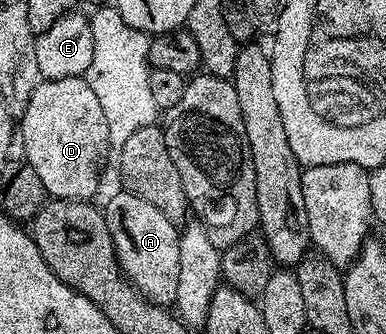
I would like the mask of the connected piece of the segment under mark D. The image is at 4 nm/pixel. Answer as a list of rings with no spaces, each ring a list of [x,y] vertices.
[[[84,77],[40,81],[19,118],[19,142],[23,144],[24,159],[39,175],[50,197],[84,201],[93,198],[111,145],[103,106]]]

